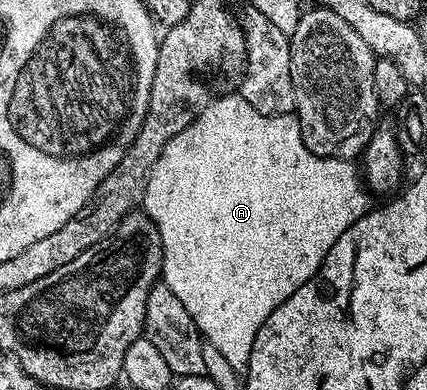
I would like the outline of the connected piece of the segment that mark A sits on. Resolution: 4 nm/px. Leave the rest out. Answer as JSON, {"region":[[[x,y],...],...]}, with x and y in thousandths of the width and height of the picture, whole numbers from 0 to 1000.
{"region":[[[543,241],[543,246],[506,244],[492,262],[475,267],[471,285],[454,300],[454,308],[438,328],[424,333],[419,344],[407,349],[400,362],[386,374],[379,395],[368,405],[365,421],[356,428],[347,446],[344,497],[333,518],[333,541],[342,544],[344,556],[361,569],[372,585],[377,600],[377,621],[382,623],[382,692],[377,700],[379,726],[396,733],[396,744],[405,744],[405,754],[415,754],[415,764],[424,764],[424,785],[433,785],[433,795],[443,795],[443,805],[452,815],[452,826],[466,838],[475,867],[494,877],[499,887],[508,887],[518,897],[520,915],[546,938],[546,949],[562,959],[576,956],[578,931],[583,918],[593,913],[593,882],[602,867],[602,856],[611,846],[611,836],[621,836],[621,826],[630,815],[630,805],[639,805],[639,795],[649,795],[649,785],[670,779],[679,769],[681,756],[700,741],[714,723],[738,715],[738,695],[756,677],[759,662],[770,651],[770,641],[782,636],[792,615],[803,613],[808,597],[817,590],[817,579],[827,579],[827,569],[836,569],[859,544],[867,544],[874,531],[874,515],[859,505],[862,485],[855,479],[852,464],[831,454],[831,441],[817,426],[815,413],[799,410],[789,400],[745,400],[733,395],[733,385],[724,385],[710,362],[705,344],[705,323],[700,321],[698,295],[691,292],[646,292],[642,297],[623,297],[616,287],[604,287],[593,272],[583,272],[583,262],[571,246]]]}

